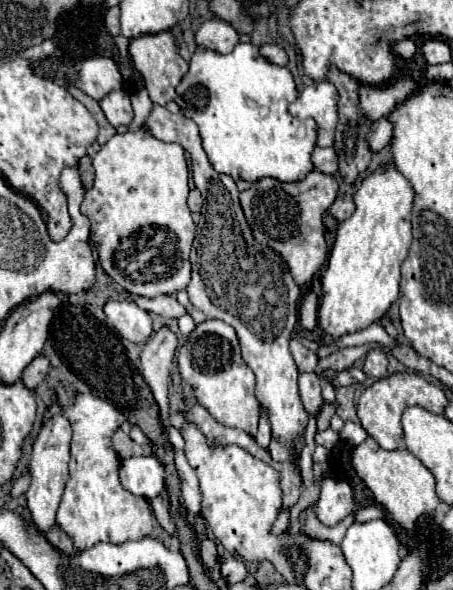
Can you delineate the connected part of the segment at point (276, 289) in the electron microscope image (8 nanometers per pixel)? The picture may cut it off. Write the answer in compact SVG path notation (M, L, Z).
M154 106L146 124L150 126L154 138L178 142L190 152L192 178L204 198L202 216L198 220L190 252L192 280L186 288L190 302L208 318L224 320L236 330L242 346L242 358L256 374L256 398L270 414L272 436L278 436L284 444L292 444L292 440L302 434L308 424L308 412L304 412L304 406L300 404L296 364L288 350L288 342L298 322L298 300L302 296L302 288L294 282L288 264L284 264L278 252L256 244L238 200L238 188L230 176L218 174L210 166L200 146L196 122L184 114L172 114L162 106Z

